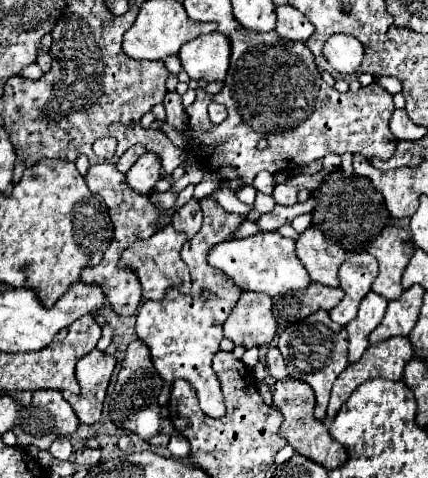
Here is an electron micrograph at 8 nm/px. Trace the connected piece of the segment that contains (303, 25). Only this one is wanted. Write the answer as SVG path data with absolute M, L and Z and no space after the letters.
M282 5L276 7L278 13L278 23L276 23L276 33L282 39L290 41L306 41L314 33L314 25L292 5Z

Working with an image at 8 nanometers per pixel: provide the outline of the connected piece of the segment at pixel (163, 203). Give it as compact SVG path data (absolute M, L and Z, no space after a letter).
M171 189L163 193L154 191L154 193L150 195L150 201L152 201L152 205L154 205L156 209L162 211L162 209L170 209L170 207L176 203L176 197L178 197L178 194Z

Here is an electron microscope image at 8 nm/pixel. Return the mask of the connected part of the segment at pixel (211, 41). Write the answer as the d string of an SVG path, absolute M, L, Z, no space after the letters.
M222 33L200 35L178 51L182 69L194 81L224 81L230 61L230 41Z

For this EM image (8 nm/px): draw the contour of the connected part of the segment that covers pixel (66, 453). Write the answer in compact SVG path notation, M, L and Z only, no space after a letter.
M60 437L60 439L56 439L52 443L52 447L48 451L56 459L70 459L70 455L74 453L74 447L72 447L72 443L70 443L68 437Z

